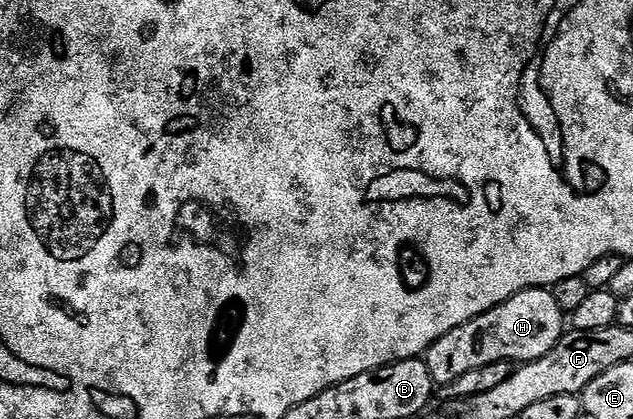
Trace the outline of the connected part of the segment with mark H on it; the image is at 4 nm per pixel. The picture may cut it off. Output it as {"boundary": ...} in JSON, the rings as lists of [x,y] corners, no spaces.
{"boundary":[[[547,287],[522,289],[488,313],[477,315],[477,319],[437,339],[437,343],[427,349],[425,360],[436,386],[448,385],[453,383],[453,379],[458,379],[477,367],[486,367],[488,363],[526,363],[541,359],[541,355],[553,351],[564,332],[565,314],[557,303],[554,292]]]}

